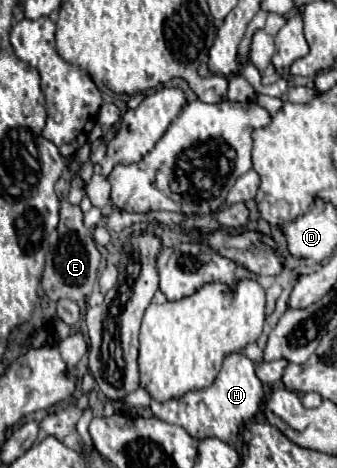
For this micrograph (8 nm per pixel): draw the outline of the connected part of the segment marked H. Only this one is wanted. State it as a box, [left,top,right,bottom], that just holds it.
[151,354,263,444]

